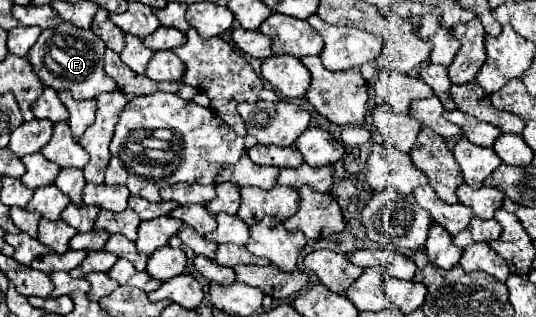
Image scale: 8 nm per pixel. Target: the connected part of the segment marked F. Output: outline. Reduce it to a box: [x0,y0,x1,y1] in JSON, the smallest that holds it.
[27,22,117,100]

